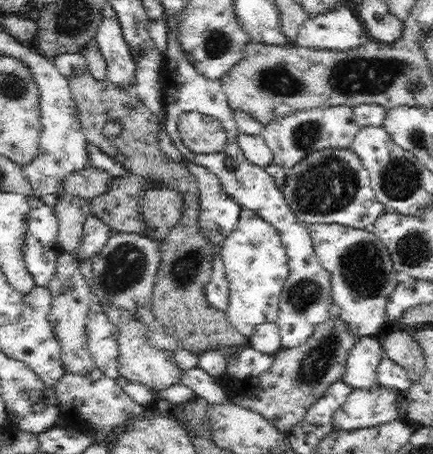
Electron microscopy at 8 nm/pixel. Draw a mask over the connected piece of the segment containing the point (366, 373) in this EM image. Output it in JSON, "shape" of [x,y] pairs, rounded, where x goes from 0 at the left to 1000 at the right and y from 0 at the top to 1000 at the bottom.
{"shape":[[[875,733],[831,742],[804,778],[801,817],[790,830],[806,837],[818,857],[875,844],[868,813],[889,786]]]}

